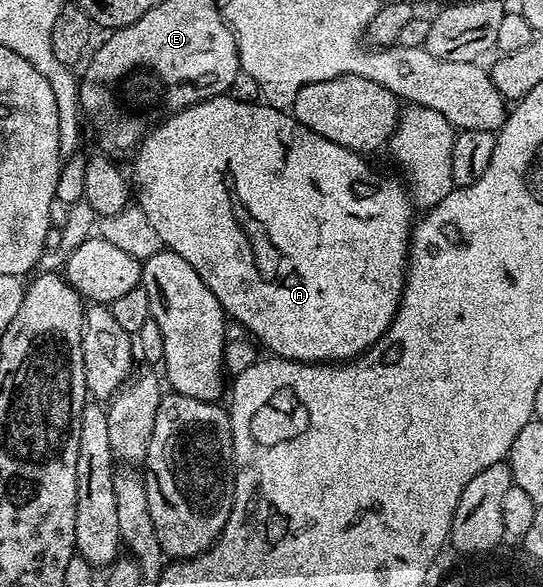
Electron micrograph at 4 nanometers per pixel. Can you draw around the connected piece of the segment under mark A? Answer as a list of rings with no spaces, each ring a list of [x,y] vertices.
[[[220,94],[217,98],[207,98],[198,104],[188,106],[184,110],[179,110],[176,114],[168,115],[167,118],[161,121],[159,126],[153,126],[152,129],[149,130],[147,136],[140,141],[140,145],[137,146],[134,151],[134,159],[135,158],[136,163],[133,164],[132,170],[130,169],[130,178],[134,183],[135,205],[140,206],[142,212],[146,212],[146,217],[150,220],[150,224],[154,224],[154,229],[158,231],[161,243],[163,243],[167,249],[173,250],[178,256],[182,256],[182,260],[186,260],[186,264],[190,264],[190,268],[194,268],[194,272],[198,272],[198,276],[202,276],[206,288],[210,288],[210,292],[214,292],[214,296],[218,296],[218,304],[222,304],[225,315],[227,315],[231,321],[233,318],[234,321],[241,322],[241,324],[253,334],[249,335],[251,335],[263,349],[265,346],[265,348],[272,353],[269,355],[275,356],[280,360],[294,360],[295,362],[331,362],[333,364],[338,362],[350,362],[359,358],[365,350],[370,349],[374,343],[388,331],[390,324],[400,308],[400,298],[404,295],[404,278],[408,274],[408,251],[410,249],[410,239],[414,229],[414,217],[412,218],[414,202],[410,197],[409,191],[402,185],[399,177],[396,177],[397,179],[387,178],[386,175],[379,174],[379,172],[368,163],[369,159],[365,157],[365,155],[355,154],[350,148],[342,148],[342,144],[334,144],[334,140],[326,140],[326,136],[318,136],[318,132],[310,132],[310,128],[306,128],[297,118],[292,117],[287,109],[261,104],[259,101],[243,102],[228,94]]]

